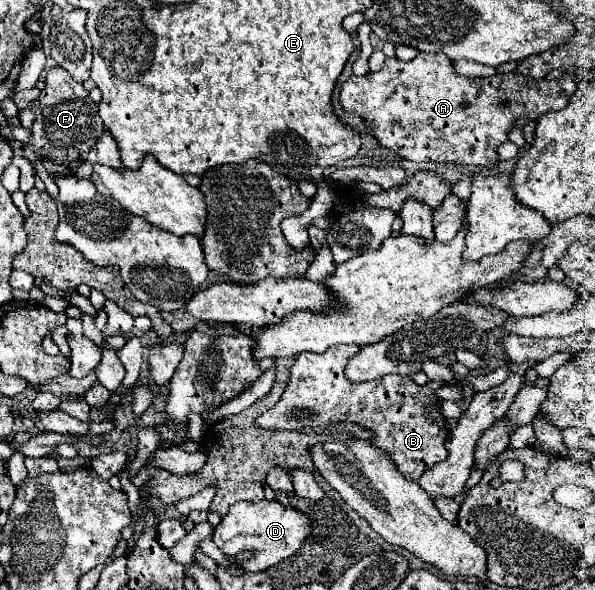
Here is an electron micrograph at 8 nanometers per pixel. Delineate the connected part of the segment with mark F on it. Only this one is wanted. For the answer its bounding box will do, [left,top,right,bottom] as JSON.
[18,66,104,178]

